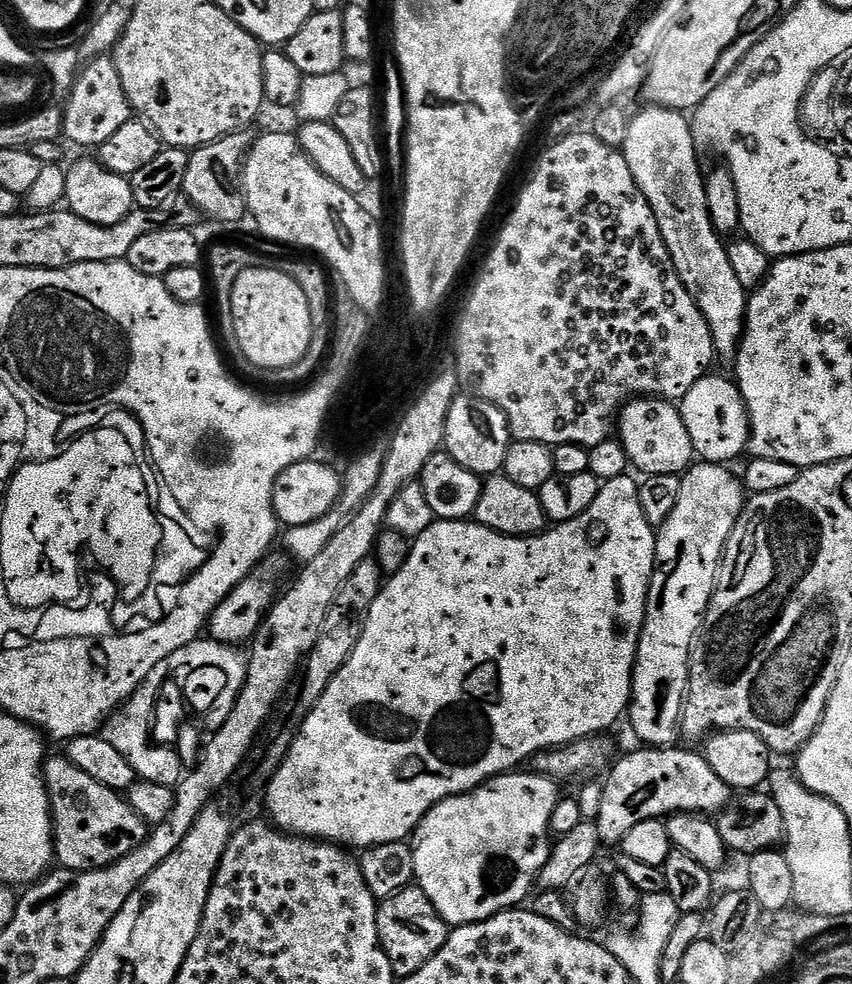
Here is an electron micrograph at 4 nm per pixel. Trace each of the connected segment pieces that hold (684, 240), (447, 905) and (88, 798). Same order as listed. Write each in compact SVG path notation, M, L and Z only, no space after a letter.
M647 106L628 122L623 146L626 166L646 198L660 231L660 244L667 250L667 263L696 304L712 335L717 357L735 355L744 324L746 289L730 270L725 241L720 241L706 206L705 173L696 161L698 145L692 137L690 120L683 111Z
M513 770L494 776L469 792L446 798L425 813L410 836L410 872L416 875L415 887L420 888L445 924L477 924L523 905L520 903L528 896L528 883L542 866L542 856L540 860L535 852L536 839L543 834L546 818L560 800L560 788L561 785L548 776Z
M49 755L42 765L48 810L52 813L52 847L58 865L79 874L90 868L107 868L137 848L146 836L146 824L117 789L94 782L63 755Z

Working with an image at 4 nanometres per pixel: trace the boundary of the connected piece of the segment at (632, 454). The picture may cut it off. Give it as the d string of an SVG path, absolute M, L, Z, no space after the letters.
M636 398L624 405L618 416L618 439L624 446L629 465L637 468L644 476L675 476L683 473L693 463L694 453L690 434L686 434L686 426L680 417L679 407L675 403L659 398Z

